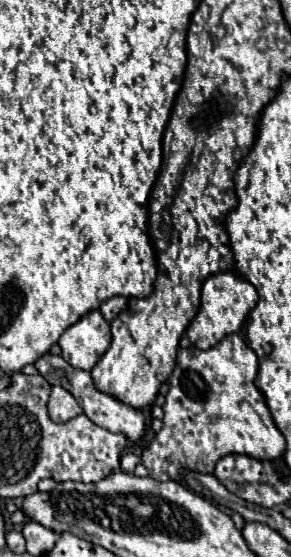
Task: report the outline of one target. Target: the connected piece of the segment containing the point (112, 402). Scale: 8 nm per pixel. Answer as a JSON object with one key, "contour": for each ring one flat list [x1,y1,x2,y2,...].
{"contour":[[49,353,49,355,43,355,35,365,37,365,39,373,41,373,51,385,61,385,61,387,65,387,65,389,77,399,77,403,83,407,85,415,87,415,95,425,105,427,105,429,109,429,111,433,123,433,123,435,125,435,131,443,135,443,135,445,141,445,141,443,143,443,143,437,145,437,145,431,147,431,145,415,143,415,141,411,137,411,137,409,121,403,119,399,97,391,95,385,93,385,93,381,91,381,91,373,89,373,89,371,75,369,75,367,71,367,63,357,51,355,51,353]]}

